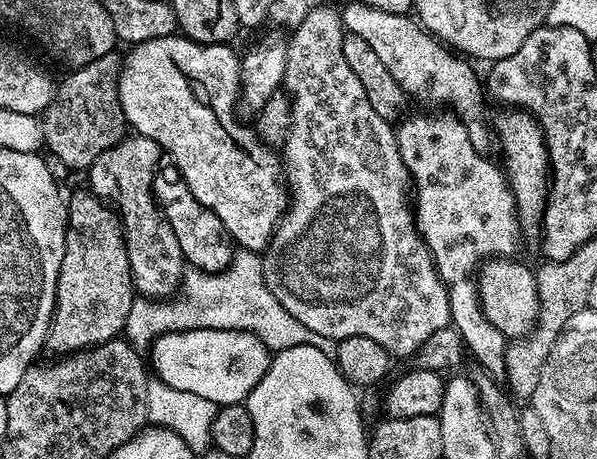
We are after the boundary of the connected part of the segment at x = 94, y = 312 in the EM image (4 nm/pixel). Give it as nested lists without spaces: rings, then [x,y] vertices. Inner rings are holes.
[[[88,188],[70,193],[67,205],[69,223],[57,281],[57,307],[44,344],[44,349],[50,350],[53,356],[78,354],[80,350],[89,350],[118,337],[135,301],[125,236],[113,207]]]

